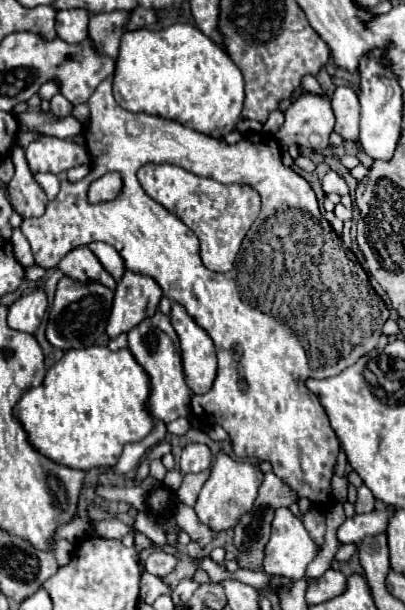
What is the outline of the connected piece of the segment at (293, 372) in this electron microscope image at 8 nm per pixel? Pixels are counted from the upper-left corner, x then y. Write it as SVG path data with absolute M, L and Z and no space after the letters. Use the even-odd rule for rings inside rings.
M113 76L105 78L87 100L91 118L85 130L85 142L91 156L91 172L77 182L69 182L67 178L63 178L61 190L47 204L45 214L39 218L23 220L21 224L21 230L31 244L35 264L49 270L55 268L57 262L61 262L61 258L73 248L89 242L105 242L117 248L117 252L125 260L127 270L153 276L163 294L183 304L191 318L215 342L219 372L209 392L193 396L193 414L207 426L221 424L227 430L237 456L253 456L271 462L273 472L281 476L289 486L293 486L299 498L307 496L313 500L315 508L327 510L333 504L329 478L335 472L339 438L329 424L329 416L325 414L321 400L305 386L305 382L309 378L335 376L357 362L363 354L371 352L377 346L389 310L371 288L365 270L361 268L361 264L357 264L355 254L349 248L347 254L339 250L337 244L343 242L335 236L329 222L321 218L311 184L281 162L281 148L273 136L251 134L235 144L227 144L161 116L129 112L115 102L111 88ZM149 162L175 164L197 176L211 176L221 184L247 184L259 192L261 212L241 244L233 270L217 274L205 268L193 230L189 230L175 214L169 214L169 210L165 210L159 202L153 202L153 198L145 194L137 180L137 170ZM107 172L119 172L123 188L115 200L91 204L87 200L87 190L91 182Z

